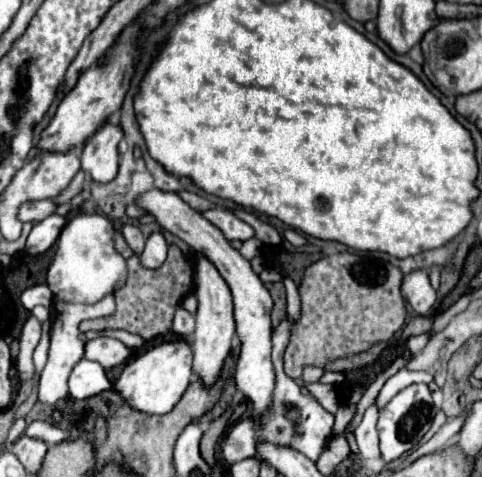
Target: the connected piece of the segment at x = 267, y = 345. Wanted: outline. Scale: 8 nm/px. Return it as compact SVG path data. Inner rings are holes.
M150 190L144 192L140 196L134 198L136 206L146 210L148 214L154 216L154 220L168 232L172 232L174 236L178 236L180 240L184 240L186 244L190 244L194 248L194 252L206 256L222 274L222 278L228 282L232 296L234 296L234 318L236 318L236 332L240 336L240 356L236 362L236 386L238 390L252 400L254 404L254 414L262 414L266 410L266 406L270 404L270 396L274 390L274 368L270 362L270 350L272 350L272 328L270 328L270 310L272 310L272 298L270 292L264 288L262 280L258 278L258 274L252 270L250 262L244 260L244 256L240 256L238 250L234 250L230 246L230 242L222 236L222 232L212 226L200 212L192 210L178 194L174 192L160 192L160 190Z

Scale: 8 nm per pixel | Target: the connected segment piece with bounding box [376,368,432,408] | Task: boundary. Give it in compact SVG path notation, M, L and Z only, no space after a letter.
M408 368L398 370L398 374L394 374L394 376L384 384L384 388L380 390L380 394L378 394L378 398L376 398L376 404L378 404L380 408L386 406L392 396L396 396L400 390L404 390L404 388L408 388L410 384L416 384L416 382L430 384L430 382L432 382L432 374L428 374L428 372L412 372L412 370L408 370Z

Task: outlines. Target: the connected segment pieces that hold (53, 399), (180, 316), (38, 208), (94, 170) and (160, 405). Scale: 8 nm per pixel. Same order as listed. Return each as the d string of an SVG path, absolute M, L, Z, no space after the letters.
M106 296L104 300L96 304L70 304L70 302L56 302L56 308L52 310L52 342L50 342L50 354L48 362L42 370L40 384L38 384L38 400L44 404L54 406L56 402L68 398L68 376L72 368L82 360L84 356L84 340L80 334L80 322L88 318L102 318L110 316L114 312L114 296Z
M182 306L176 308L176 316L174 316L174 324L172 324L172 330L184 338L192 336L194 332L194 314L190 314L188 310L184 310Z
M38 200L38 202L28 202L22 204L18 210L18 220L20 222L40 222L46 216L54 214L56 204L52 200Z
M104 124L82 150L82 170L96 182L110 182L118 172L118 142L124 132L118 124Z
M172 340L146 350L142 356L128 362L122 370L120 378L116 380L114 388L124 396L124 400L140 412L146 414L166 414L178 402L180 396L186 392L194 372L192 372L192 346L188 340Z

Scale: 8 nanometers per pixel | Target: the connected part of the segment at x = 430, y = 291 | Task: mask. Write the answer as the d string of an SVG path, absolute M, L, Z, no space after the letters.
M416 270L408 276L404 276L402 282L402 294L412 306L414 314L426 316L436 306L436 290L430 286L428 274L424 270Z

